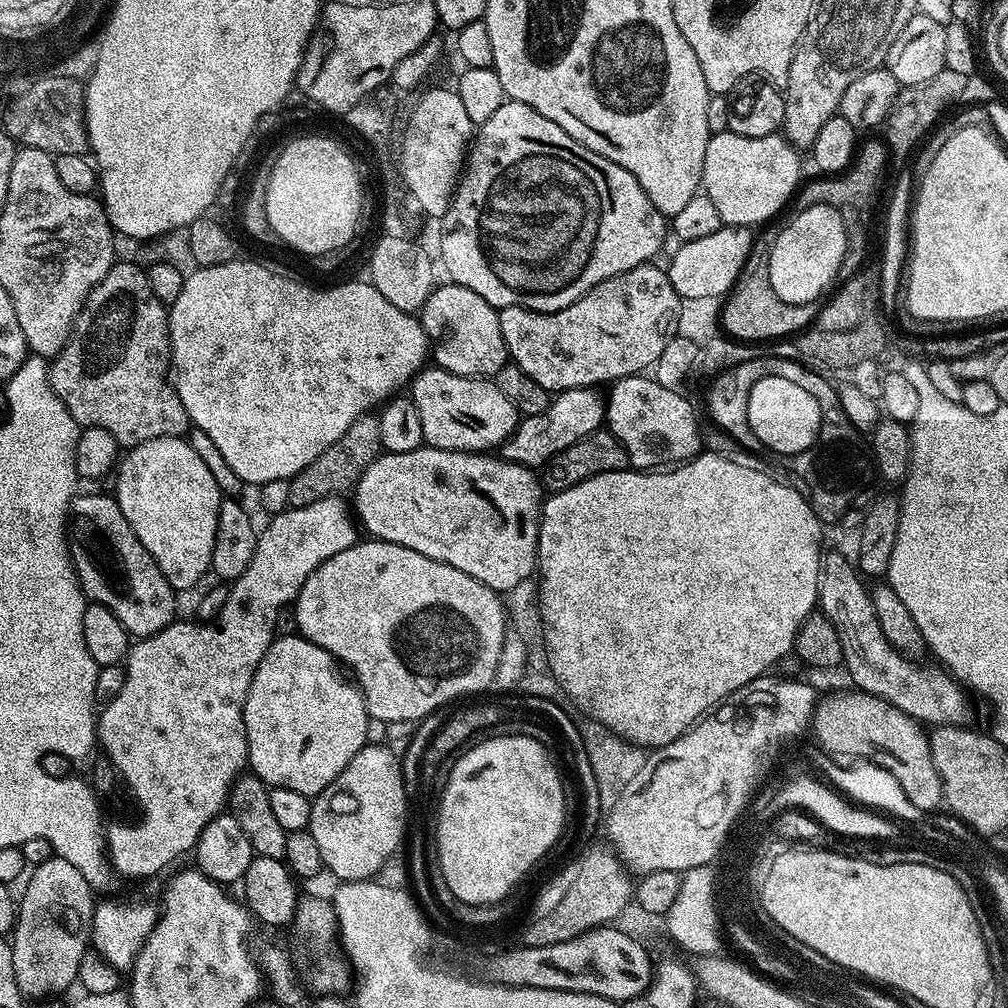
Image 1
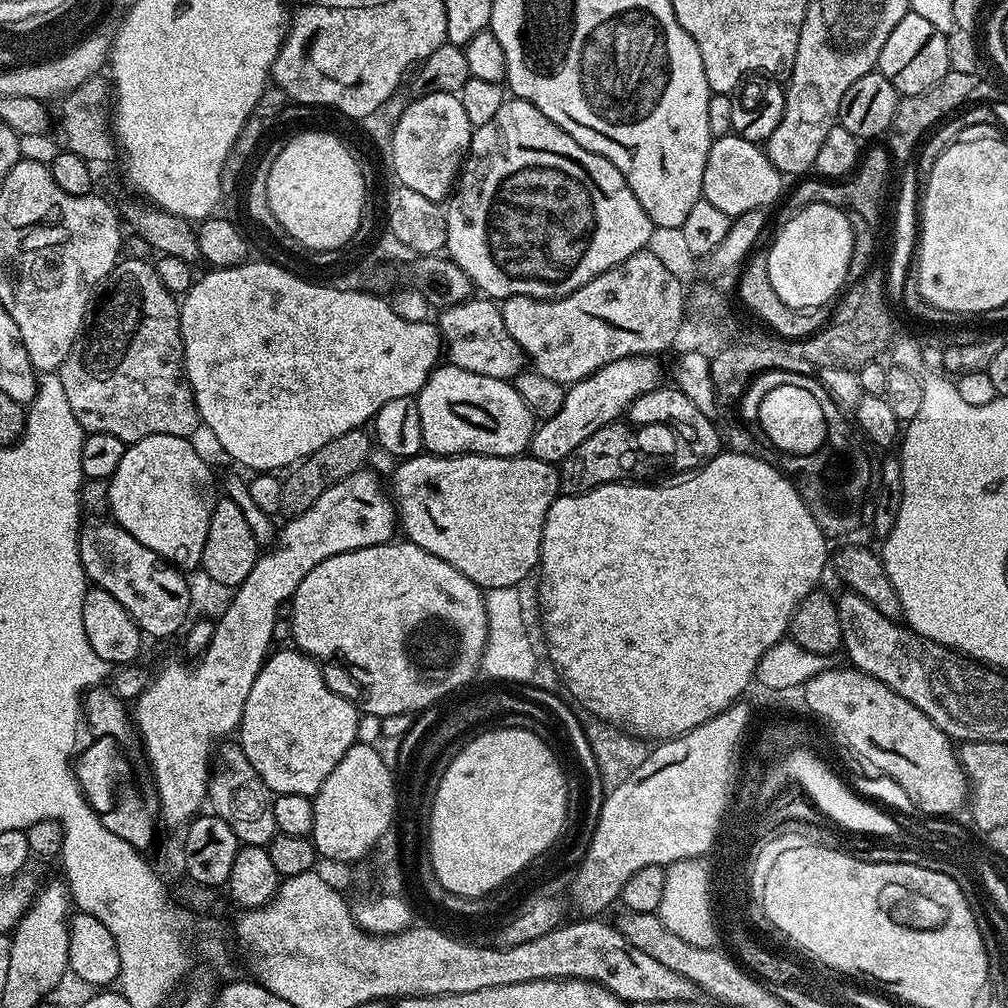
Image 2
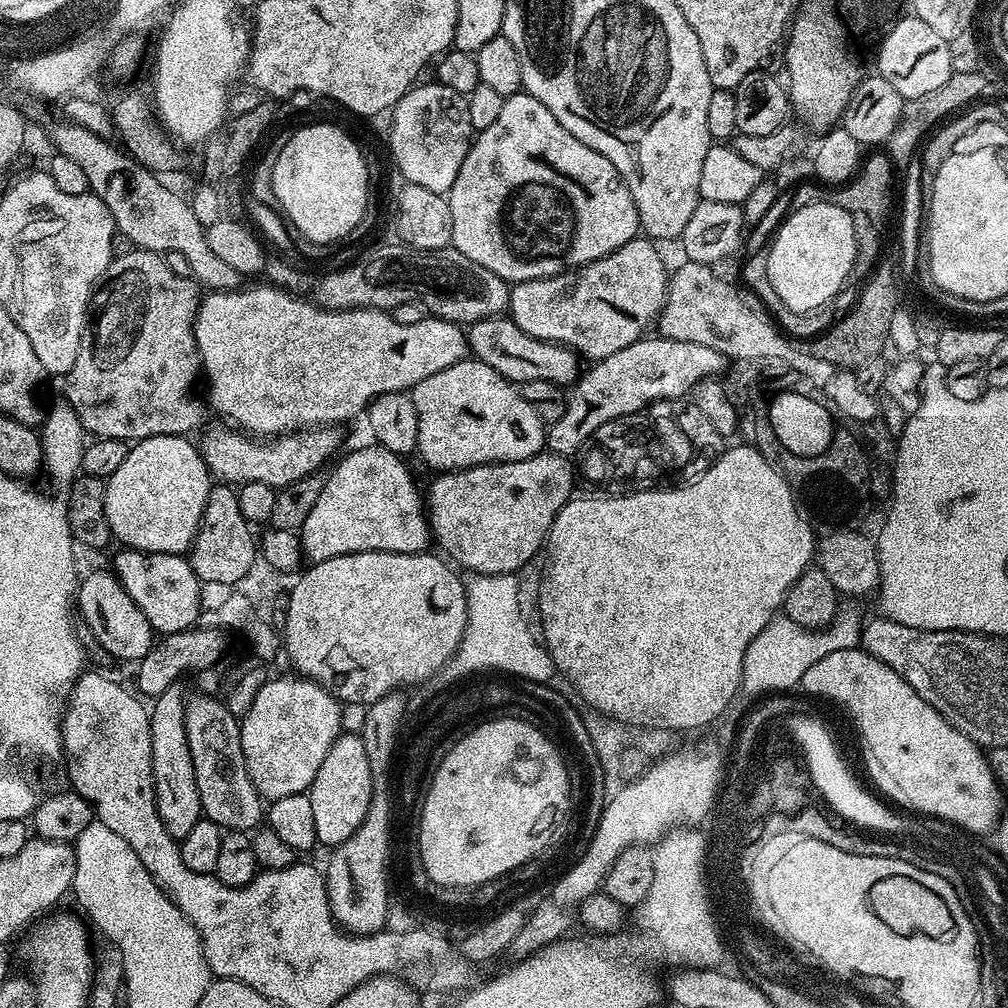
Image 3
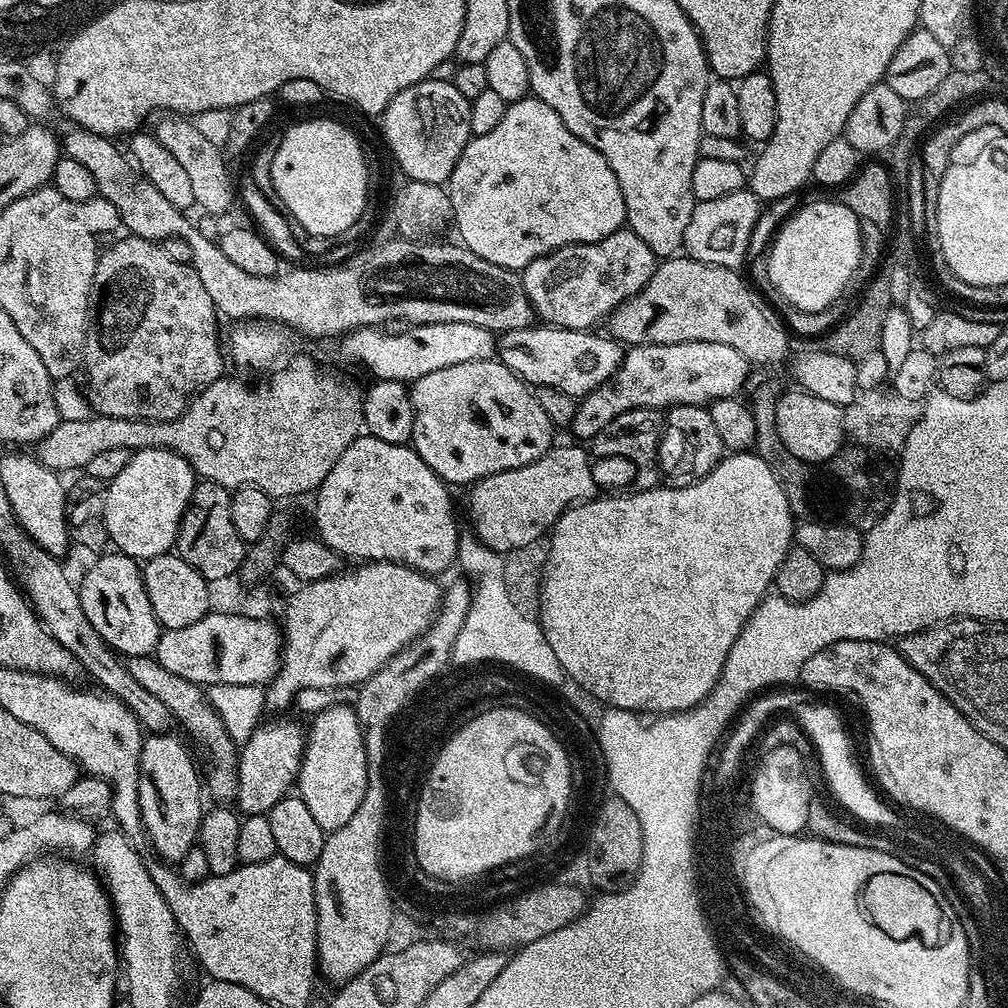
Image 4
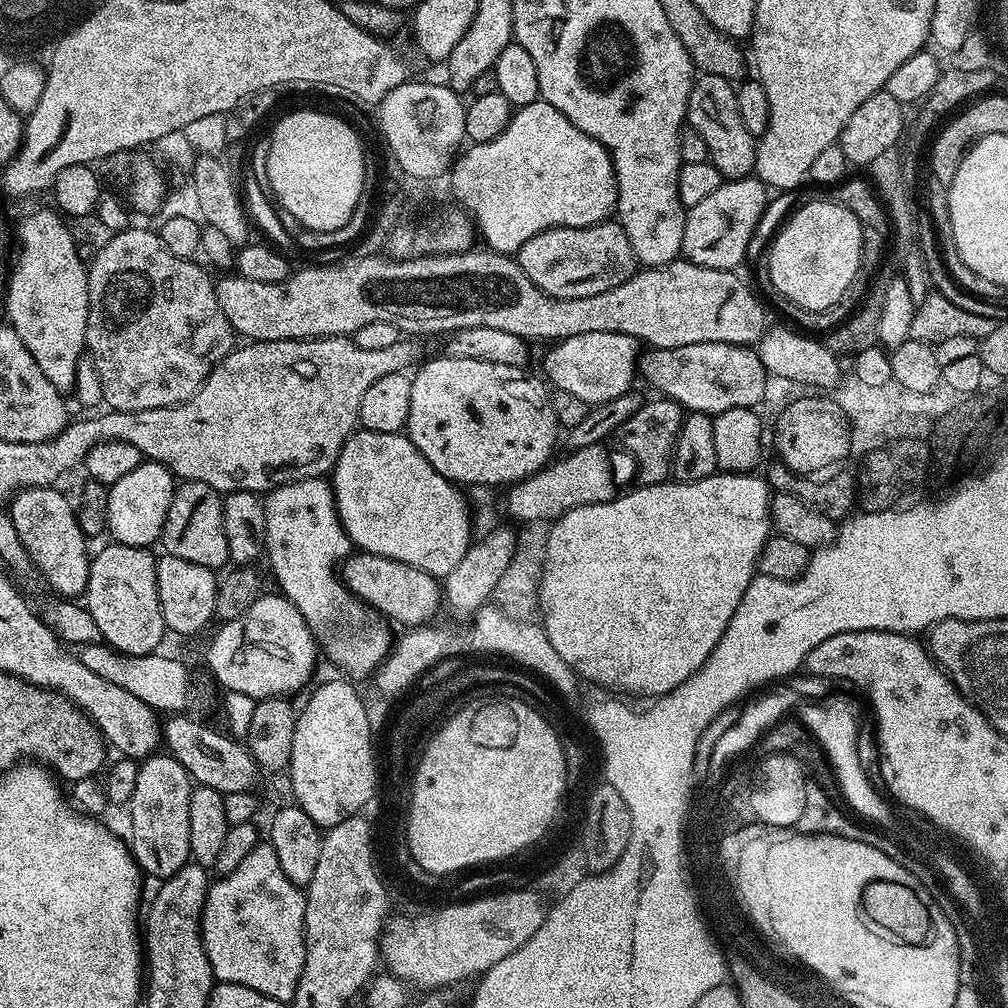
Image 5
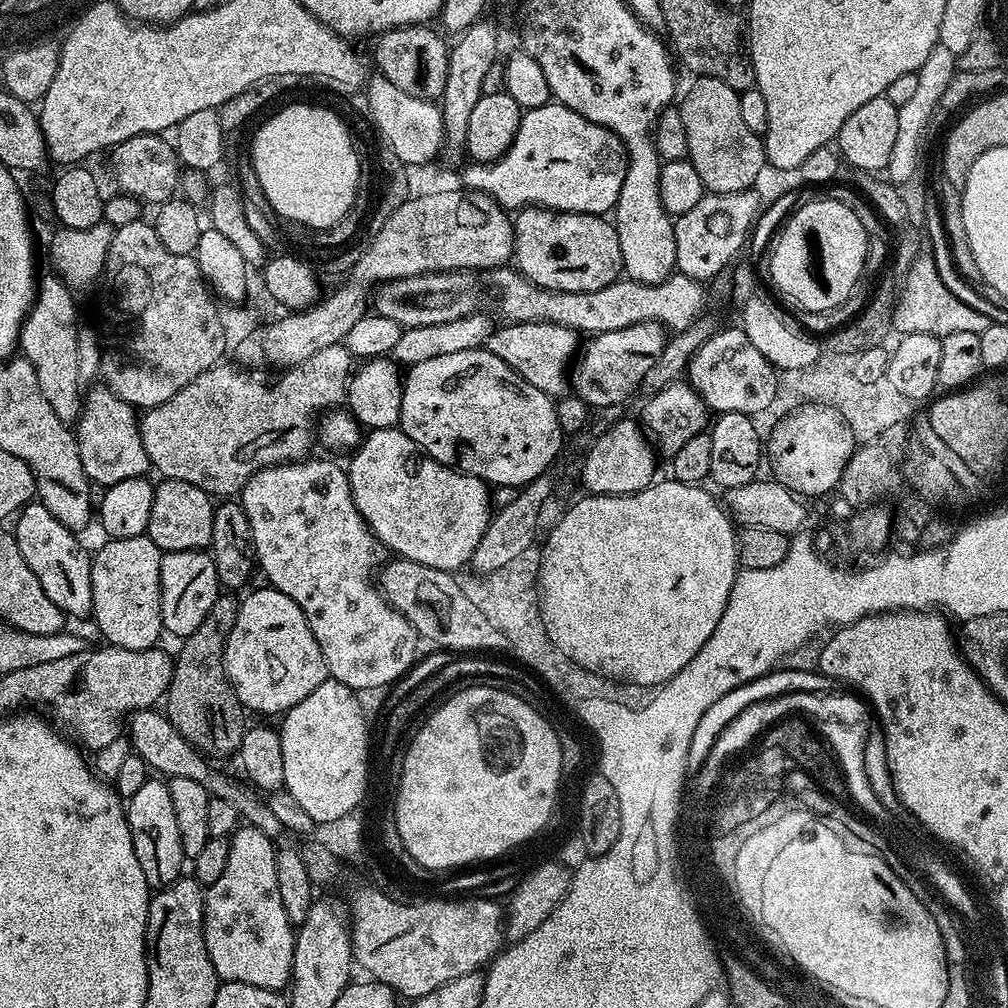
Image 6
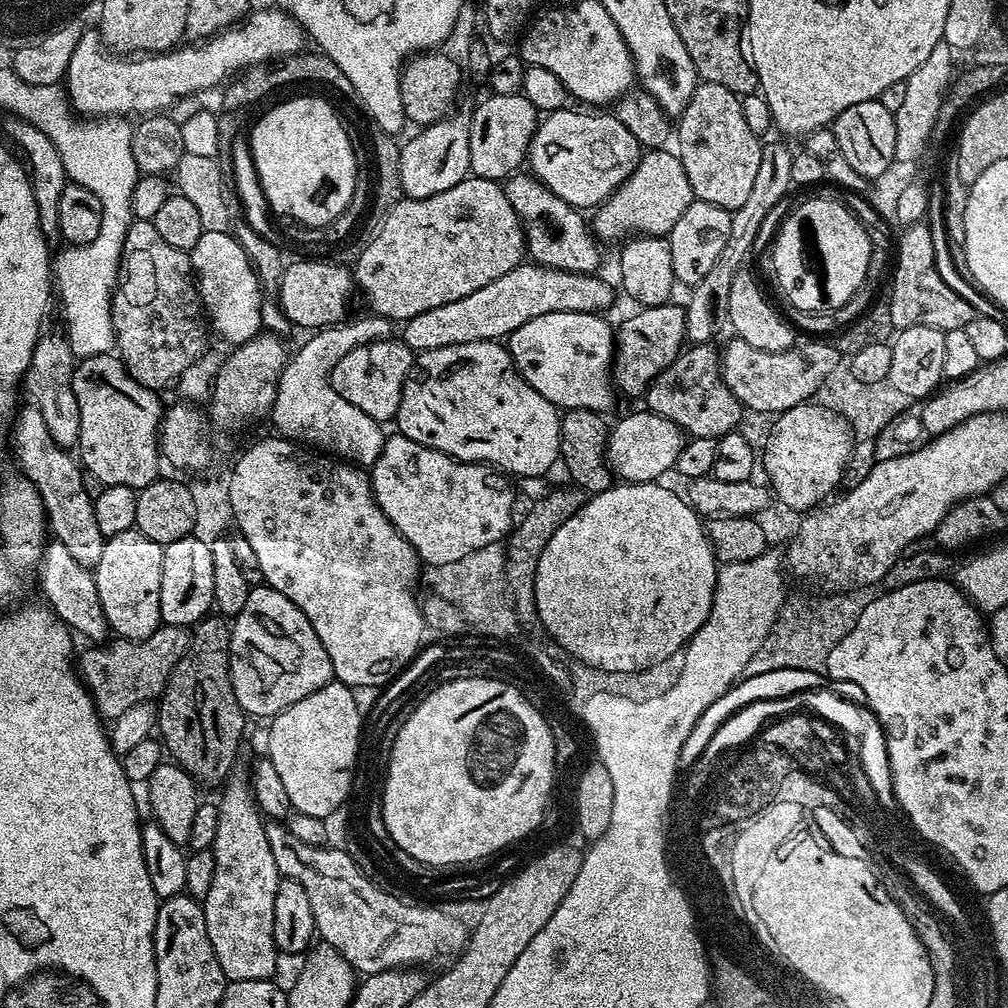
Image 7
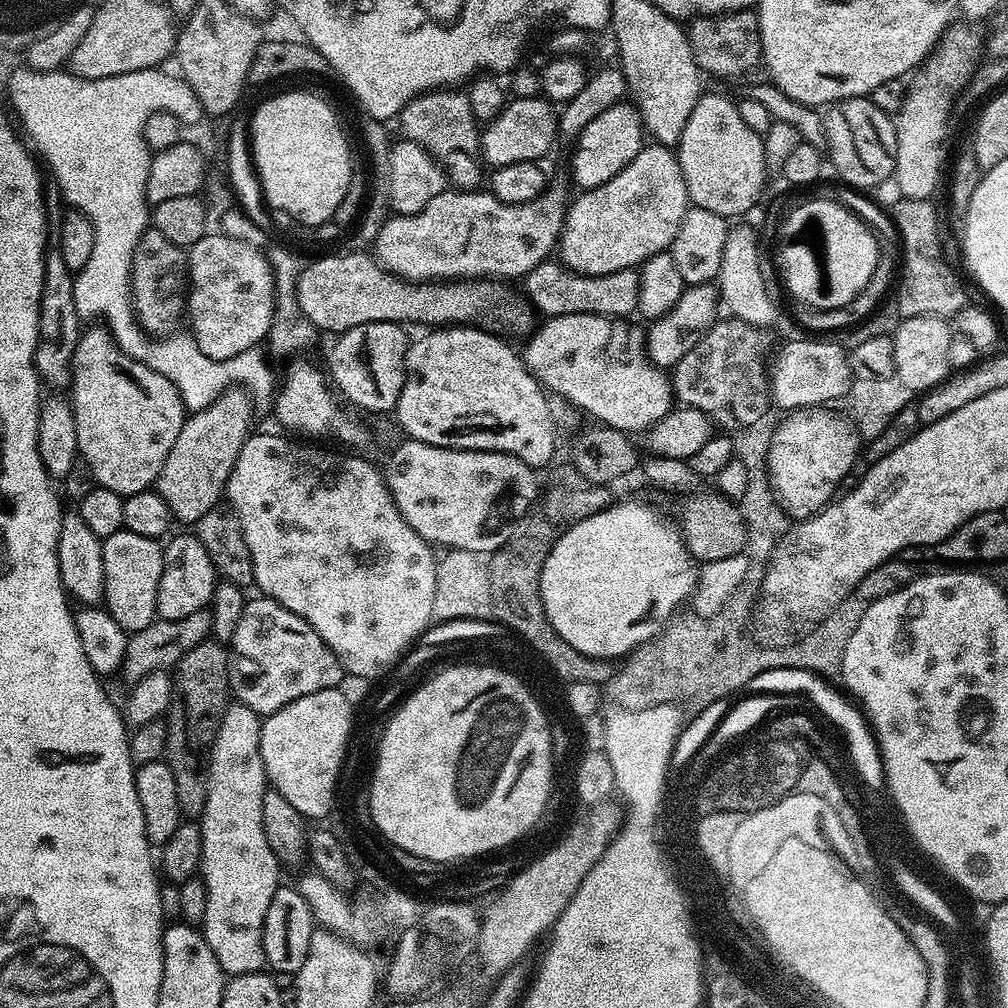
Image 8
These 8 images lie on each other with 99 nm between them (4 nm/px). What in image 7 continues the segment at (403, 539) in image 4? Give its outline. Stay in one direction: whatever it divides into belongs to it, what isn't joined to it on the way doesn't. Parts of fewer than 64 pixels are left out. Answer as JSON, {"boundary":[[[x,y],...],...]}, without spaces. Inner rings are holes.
{"boundary":[[[393,434],[385,439],[378,460],[370,467],[370,479],[382,514],[414,546],[425,565],[458,562],[466,554],[503,541],[513,531],[513,481],[489,465],[455,460],[445,452]]]}

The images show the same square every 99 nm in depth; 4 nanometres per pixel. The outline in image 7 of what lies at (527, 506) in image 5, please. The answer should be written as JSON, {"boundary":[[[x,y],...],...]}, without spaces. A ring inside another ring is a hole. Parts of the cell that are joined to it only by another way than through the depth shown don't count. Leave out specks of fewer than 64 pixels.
{"boundary":[[[641,410],[624,416],[611,425],[606,447],[606,460],[621,481],[629,484],[650,484],[659,481],[675,469],[678,454],[686,443],[686,434],[670,418],[662,418],[656,412]]]}

